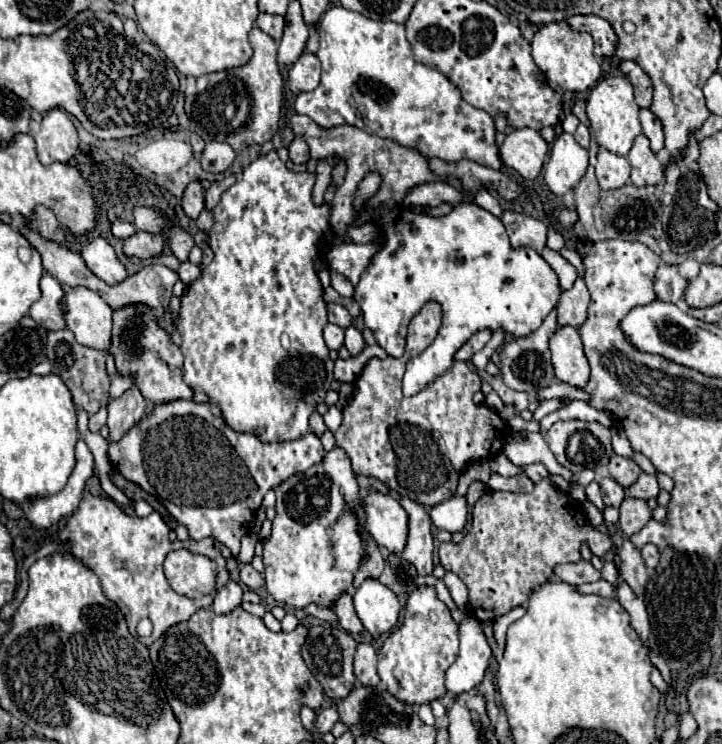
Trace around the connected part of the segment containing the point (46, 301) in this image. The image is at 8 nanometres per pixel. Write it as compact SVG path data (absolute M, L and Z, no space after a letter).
M43 274L41 298L31 306L29 316L39 326L43 326L45 330L51 330L51 332L67 328L67 322L65 322L67 308L65 308L63 296L65 296L65 292L63 292L59 280L55 280L55 276L51 276L51 274Z

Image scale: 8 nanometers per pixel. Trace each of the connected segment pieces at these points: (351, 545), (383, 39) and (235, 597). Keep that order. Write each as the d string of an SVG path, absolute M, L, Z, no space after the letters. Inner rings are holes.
M333 448L319 464L277 486L275 494L277 516L262 554L267 592L279 604L291 608L305 608L313 602L329 608L353 586L353 576L363 558L363 540L357 532L357 518L351 512L359 498L351 460L347 460L343 448ZM337 530L347 532L347 550L341 550L345 554L333 552L333 534Z
M333 6L325 12L319 24L317 56L323 64L321 84L311 92L297 94L295 112L309 116L315 124L319 124L319 128L357 126L367 134L379 134L381 138L391 138L401 146L415 148L427 158L439 158L443 162L473 160L481 166L495 166L495 170L501 168L493 118L487 112L469 106L461 98L459 88L453 86L441 72L413 60L403 24L369 20L357 12L345 10L343 6Z
M229 580L221 590L217 590L215 594L215 602L213 602L213 610L217 614L227 614L235 608L241 606L241 600L243 600L243 590L237 582Z

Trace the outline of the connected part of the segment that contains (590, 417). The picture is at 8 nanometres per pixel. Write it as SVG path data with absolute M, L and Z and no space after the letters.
M573 400L567 408L555 411L545 416L541 421L540 432L545 435L547 430L558 420L579 419L587 422L599 422L609 428L616 425L616 421L609 412L597 410L581 400Z

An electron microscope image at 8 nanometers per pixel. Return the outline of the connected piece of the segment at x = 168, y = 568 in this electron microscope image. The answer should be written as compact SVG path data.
M165 564L165 576L177 594L201 598L215 588L215 564Z

